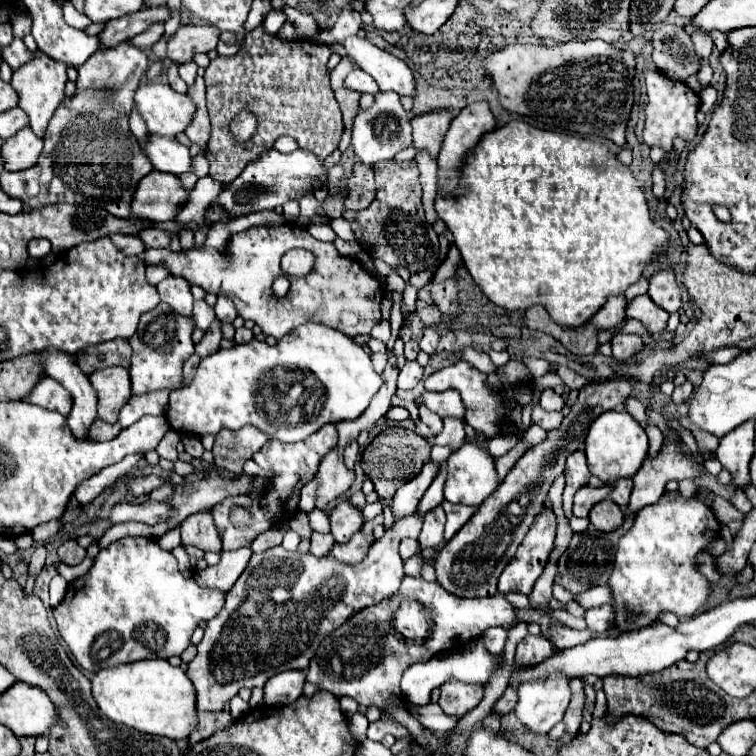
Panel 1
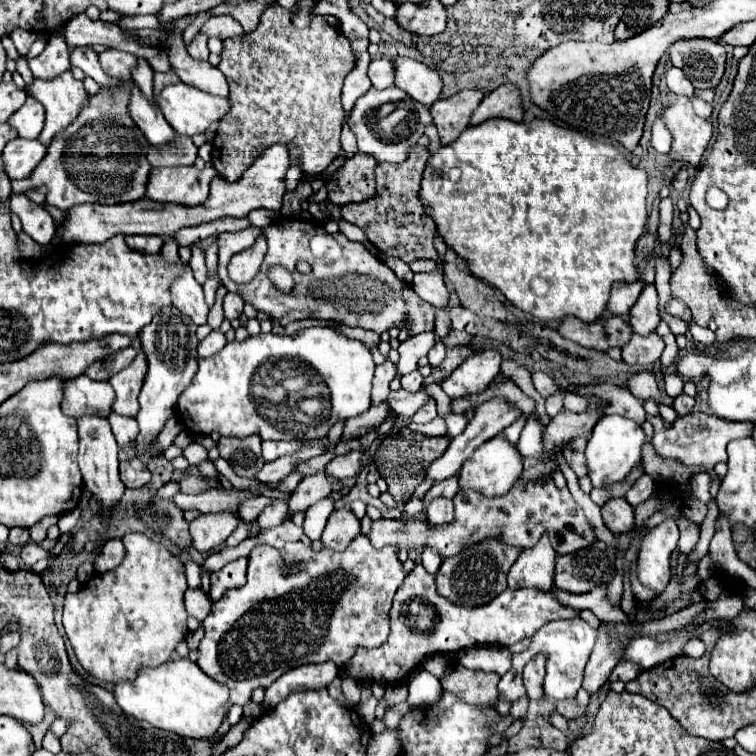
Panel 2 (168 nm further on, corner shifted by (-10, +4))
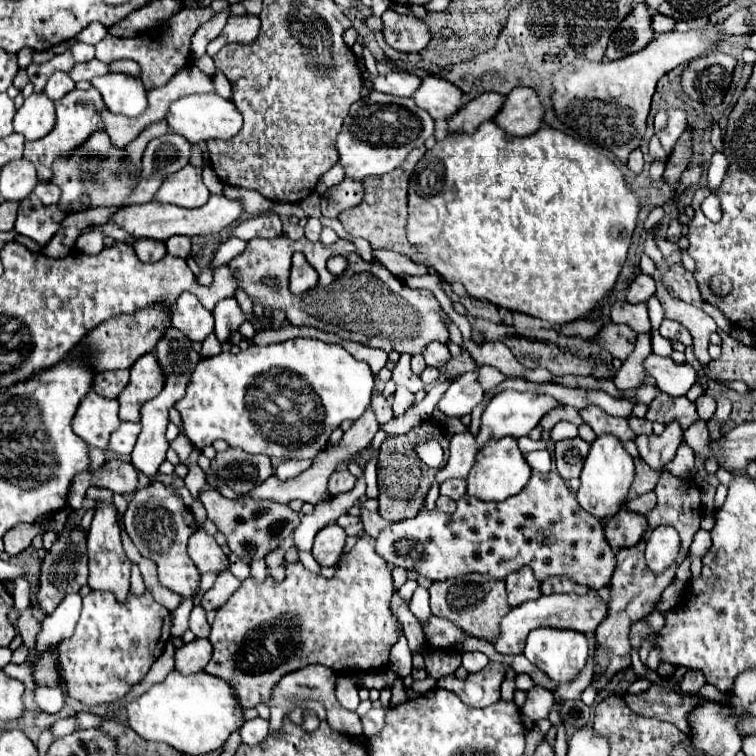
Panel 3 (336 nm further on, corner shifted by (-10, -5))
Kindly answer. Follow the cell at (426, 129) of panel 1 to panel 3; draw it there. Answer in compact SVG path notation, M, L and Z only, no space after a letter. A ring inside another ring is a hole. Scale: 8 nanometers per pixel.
M485 92L461 108L453 118L449 118L449 132L475 132L475 128L491 120L503 106L505 96L497 92Z

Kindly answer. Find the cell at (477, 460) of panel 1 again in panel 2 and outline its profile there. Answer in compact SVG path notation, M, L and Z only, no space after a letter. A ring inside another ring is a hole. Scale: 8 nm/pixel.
M497 435L489 441L485 441L481 447L475 449L473 457L467 459L459 471L459 487L461 489L475 489L483 493L485 497L501 497L507 493L521 475L521 455L517 453L515 445L511 445L503 435Z

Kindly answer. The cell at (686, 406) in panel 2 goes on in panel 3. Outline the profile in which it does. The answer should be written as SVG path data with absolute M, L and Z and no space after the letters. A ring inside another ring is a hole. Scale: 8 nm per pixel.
M671 422L663 434L638 435L633 442L641 460L645 460L655 470L663 470L665 464L675 458L677 446L681 444L681 428L677 422Z

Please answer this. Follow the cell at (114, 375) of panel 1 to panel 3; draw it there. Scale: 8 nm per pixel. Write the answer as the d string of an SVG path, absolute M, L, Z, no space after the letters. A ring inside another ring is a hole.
M153 352L145 354L143 358L139 358L133 366L131 366L131 382L129 386L121 392L121 396L117 398L119 400L119 418L121 420L127 420L127 422L139 422L139 410L141 406L155 398L155 394L159 394L159 390L163 388L163 370L159 370L159 362L155 358Z

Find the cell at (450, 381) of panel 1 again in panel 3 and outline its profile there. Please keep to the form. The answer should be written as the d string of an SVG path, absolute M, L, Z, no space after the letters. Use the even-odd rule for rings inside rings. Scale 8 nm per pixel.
M467 372L451 382L449 390L443 394L435 408L449 418L461 418L465 414L471 414L471 410L483 400L483 394L485 392L481 384L477 382L477 372Z

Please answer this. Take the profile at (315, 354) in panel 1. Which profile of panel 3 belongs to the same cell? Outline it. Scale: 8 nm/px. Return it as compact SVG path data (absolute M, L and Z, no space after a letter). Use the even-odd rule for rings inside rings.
M293 338L269 346L251 344L239 354L201 358L191 374L185 396L175 402L175 408L179 410L183 422L181 434L197 450L211 446L221 438L229 446L241 448L249 454L265 454L269 458L285 460L311 460L325 448L331 432L343 420L357 420L367 410L373 390L375 382L371 368L365 362L355 360L343 346L325 344L317 338Z

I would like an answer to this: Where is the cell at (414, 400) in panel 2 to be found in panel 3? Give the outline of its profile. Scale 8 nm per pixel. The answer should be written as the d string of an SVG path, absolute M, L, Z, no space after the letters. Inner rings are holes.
M375 394L375 396L373 396L371 408L375 410L375 416L377 416L377 422L379 422L379 424L385 424L385 422L389 422L389 420L393 418L391 404L389 404L381 394Z

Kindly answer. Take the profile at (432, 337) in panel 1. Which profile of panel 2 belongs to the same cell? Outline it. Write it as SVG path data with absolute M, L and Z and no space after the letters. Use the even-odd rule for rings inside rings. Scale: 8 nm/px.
M437 339L437 341L435 341L435 345L431 347L431 353L427 355L427 357L429 357L431 367L437 367L437 365L445 359L445 351L447 351L447 347L443 345L443 341L441 341L441 339Z

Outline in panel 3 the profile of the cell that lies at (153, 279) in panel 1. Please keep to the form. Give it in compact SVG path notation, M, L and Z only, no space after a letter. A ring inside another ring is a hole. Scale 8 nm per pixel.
M183 236L169 238L165 244L167 244L167 252L169 252L171 256L187 258L189 252L191 252L191 240L189 240L189 238L183 238Z

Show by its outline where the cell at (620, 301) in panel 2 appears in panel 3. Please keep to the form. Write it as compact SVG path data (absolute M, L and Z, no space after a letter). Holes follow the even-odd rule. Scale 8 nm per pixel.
M641 272L641 274L631 282L631 286L629 286L629 290L627 290L627 302L631 302L631 304L647 302L653 294L655 294L655 282L653 282L653 278Z

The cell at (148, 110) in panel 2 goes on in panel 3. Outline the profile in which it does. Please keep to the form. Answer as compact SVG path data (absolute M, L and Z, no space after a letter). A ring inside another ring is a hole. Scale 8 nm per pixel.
M110 73L91 80L93 86L101 92L107 108L113 114L139 116L147 108L147 92L140 78L123 73Z

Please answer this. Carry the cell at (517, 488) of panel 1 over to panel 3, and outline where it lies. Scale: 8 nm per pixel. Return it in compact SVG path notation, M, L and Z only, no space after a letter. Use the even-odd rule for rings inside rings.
M463 574L447 582L433 582L429 586L429 594L431 594L431 612L435 616L455 622L455 626L459 626L465 634L481 640L495 638L495 634L499 634L499 624L503 616L507 616L511 610L511 606L507 604L505 582L487 578L483 574Z

